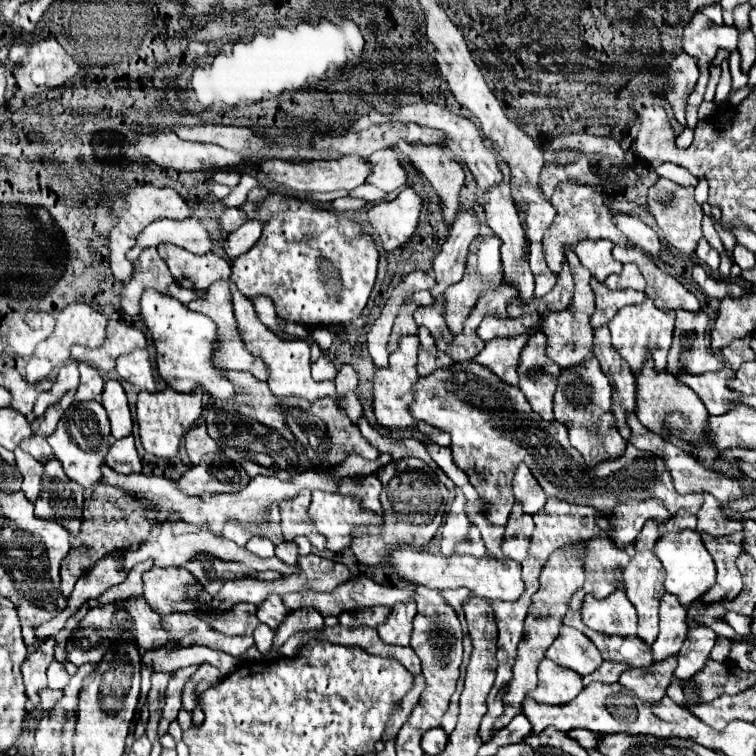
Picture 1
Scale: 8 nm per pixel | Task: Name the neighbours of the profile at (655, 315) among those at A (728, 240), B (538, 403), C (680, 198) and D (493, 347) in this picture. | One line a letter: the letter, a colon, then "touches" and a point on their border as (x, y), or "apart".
A: apart
B: apart
C: apart
D: apart

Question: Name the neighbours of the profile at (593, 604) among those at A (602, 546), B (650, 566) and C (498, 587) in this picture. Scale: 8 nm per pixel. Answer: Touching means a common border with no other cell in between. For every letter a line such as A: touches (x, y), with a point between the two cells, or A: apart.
A: touches (595, 597)
B: touches (633, 606)
C: apart

